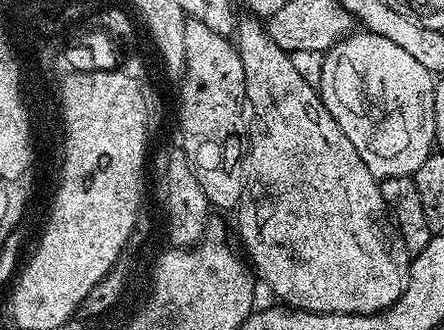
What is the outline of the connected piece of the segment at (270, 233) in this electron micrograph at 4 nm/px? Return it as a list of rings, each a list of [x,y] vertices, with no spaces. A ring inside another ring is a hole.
[[[246,17],[236,21],[233,41],[241,56],[241,68],[245,68],[249,111],[249,145],[245,150],[249,177],[237,215],[239,238],[251,257],[250,265],[260,279],[267,281],[280,303],[300,312],[379,314],[390,308],[406,288],[413,257],[387,213],[385,200],[381,200],[380,179],[371,175],[365,160],[357,156],[357,148],[349,144],[349,136],[329,116],[318,89],[293,68],[290,53],[269,36],[264,19]],[[311,170],[319,170],[319,191],[312,198]]]

